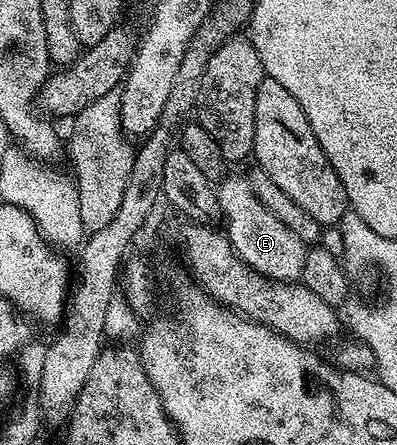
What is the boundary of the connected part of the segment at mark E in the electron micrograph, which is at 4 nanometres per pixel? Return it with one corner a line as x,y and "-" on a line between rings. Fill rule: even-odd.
232,174
219,181
218,191
223,231
242,262
270,280
299,281
306,251
304,241
294,234
294,230
282,226
282,222
278,222
278,218
274,218
274,214
262,206
250,182
243,175

